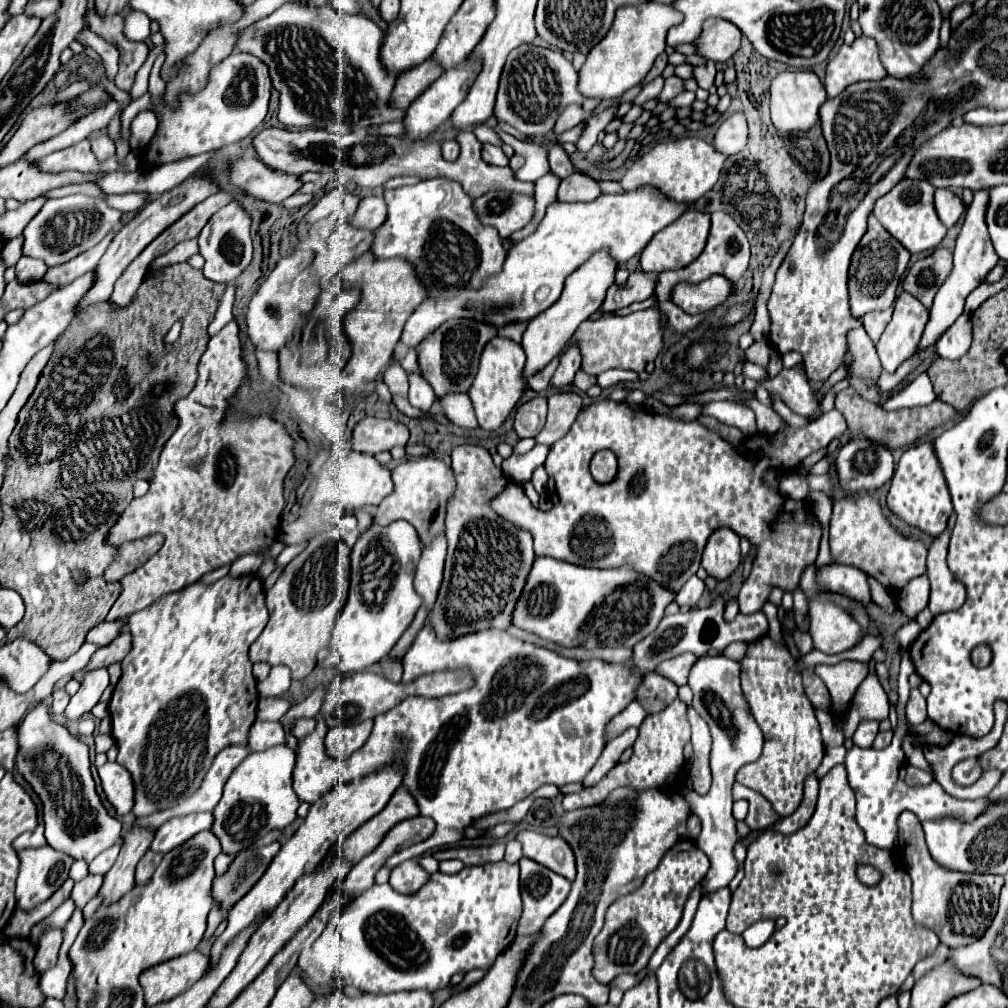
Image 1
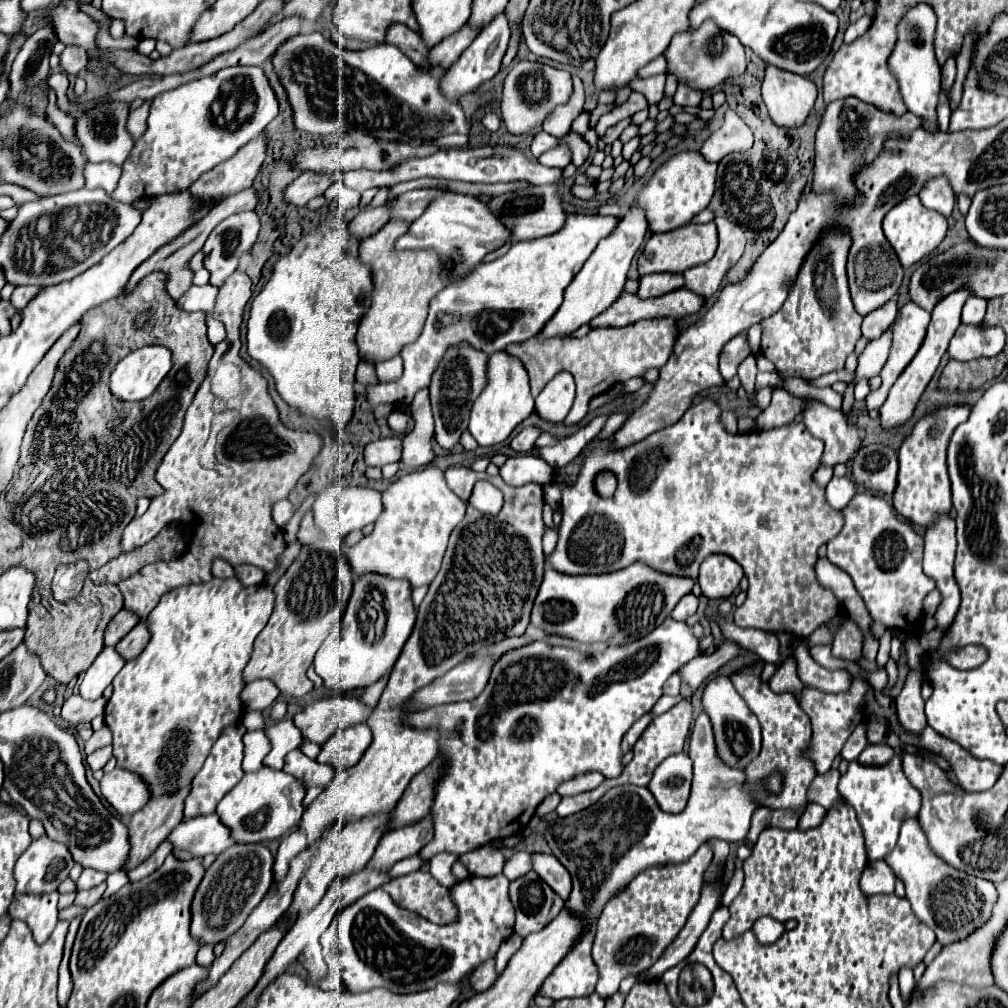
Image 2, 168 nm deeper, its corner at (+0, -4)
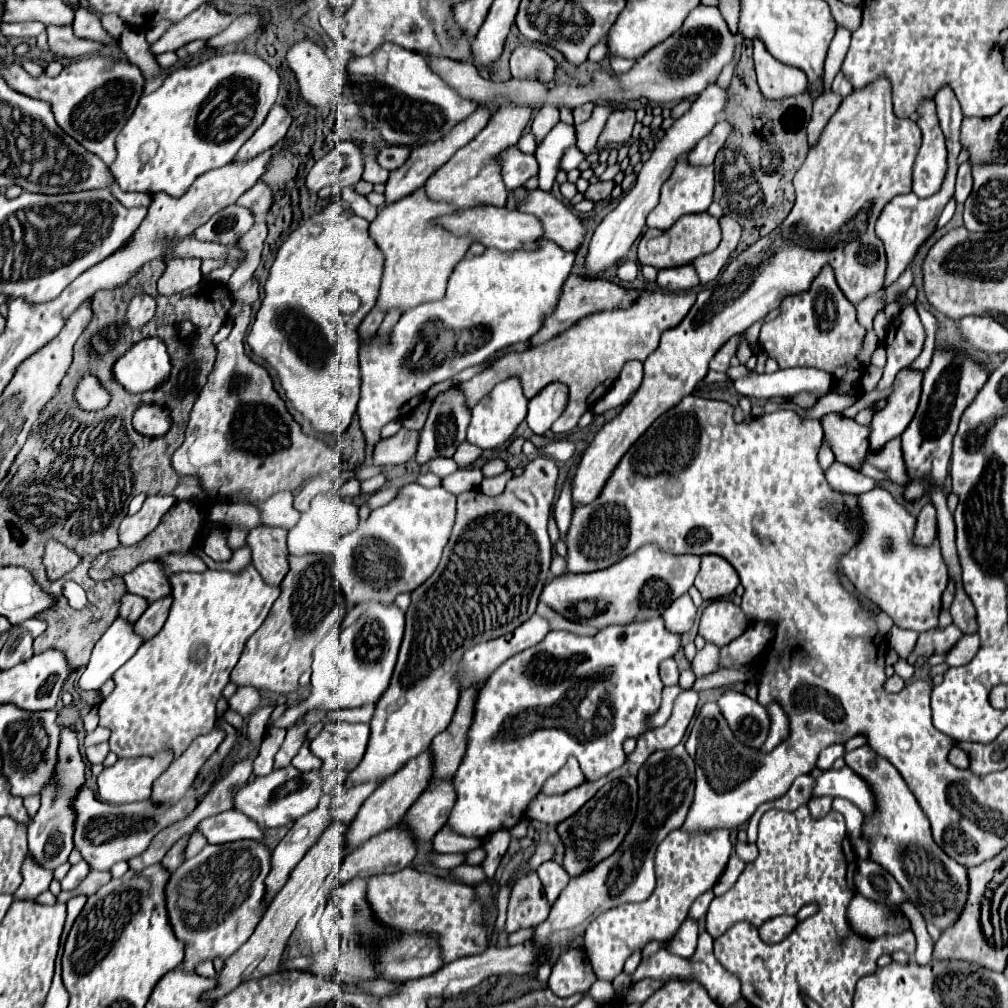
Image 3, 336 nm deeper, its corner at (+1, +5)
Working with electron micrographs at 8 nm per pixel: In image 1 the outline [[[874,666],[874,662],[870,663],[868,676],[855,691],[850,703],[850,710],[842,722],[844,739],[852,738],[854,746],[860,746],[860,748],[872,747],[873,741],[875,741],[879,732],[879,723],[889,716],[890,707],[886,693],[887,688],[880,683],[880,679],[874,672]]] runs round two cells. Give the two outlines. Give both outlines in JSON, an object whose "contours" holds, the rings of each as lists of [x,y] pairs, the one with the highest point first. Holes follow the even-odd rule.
{"contours":[[[[874,662],[869,665],[868,676],[861,682],[850,703],[850,710],[842,722],[844,739],[852,738],[862,720],[883,722],[889,716],[887,688],[874,672]]],[[[862,720],[857,725],[852,737],[854,746],[860,746],[860,748],[872,747],[879,732],[879,723],[875,720]]]]}

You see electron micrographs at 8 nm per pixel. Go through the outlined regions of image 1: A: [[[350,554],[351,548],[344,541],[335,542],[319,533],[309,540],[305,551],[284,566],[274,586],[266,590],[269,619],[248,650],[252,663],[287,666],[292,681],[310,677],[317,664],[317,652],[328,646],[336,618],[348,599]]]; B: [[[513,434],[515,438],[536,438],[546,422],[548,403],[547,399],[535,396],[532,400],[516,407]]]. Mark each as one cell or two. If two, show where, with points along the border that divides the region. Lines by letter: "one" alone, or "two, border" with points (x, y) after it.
A: one
B: one

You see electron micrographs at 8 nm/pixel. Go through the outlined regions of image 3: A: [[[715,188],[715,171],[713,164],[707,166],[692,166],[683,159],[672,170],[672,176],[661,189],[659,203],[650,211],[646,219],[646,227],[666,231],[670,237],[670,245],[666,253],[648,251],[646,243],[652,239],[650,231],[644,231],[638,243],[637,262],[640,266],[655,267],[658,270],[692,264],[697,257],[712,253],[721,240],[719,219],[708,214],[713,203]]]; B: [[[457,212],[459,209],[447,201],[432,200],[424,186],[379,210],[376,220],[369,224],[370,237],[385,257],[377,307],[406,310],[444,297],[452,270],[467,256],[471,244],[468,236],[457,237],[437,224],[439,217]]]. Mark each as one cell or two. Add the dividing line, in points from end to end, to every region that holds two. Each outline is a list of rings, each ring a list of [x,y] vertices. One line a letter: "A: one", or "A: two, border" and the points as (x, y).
A: two, border (707, 212), (701, 211), (683, 215), (665, 230)
B: one

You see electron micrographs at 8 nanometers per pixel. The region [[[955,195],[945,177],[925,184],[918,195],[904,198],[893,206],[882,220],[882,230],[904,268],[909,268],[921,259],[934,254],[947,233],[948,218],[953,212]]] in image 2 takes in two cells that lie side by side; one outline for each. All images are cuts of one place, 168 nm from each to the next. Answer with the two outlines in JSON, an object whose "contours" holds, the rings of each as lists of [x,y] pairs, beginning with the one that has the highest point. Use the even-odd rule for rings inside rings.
{"contours":[[[[945,177],[926,183],[924,190],[919,191],[918,196],[927,208],[941,214],[945,219],[950,218],[954,208],[955,195]]],[[[918,195],[904,198],[893,206],[882,220],[882,230],[904,268],[909,268],[921,259],[934,254],[947,233],[948,220],[936,211],[927,208]]]]}

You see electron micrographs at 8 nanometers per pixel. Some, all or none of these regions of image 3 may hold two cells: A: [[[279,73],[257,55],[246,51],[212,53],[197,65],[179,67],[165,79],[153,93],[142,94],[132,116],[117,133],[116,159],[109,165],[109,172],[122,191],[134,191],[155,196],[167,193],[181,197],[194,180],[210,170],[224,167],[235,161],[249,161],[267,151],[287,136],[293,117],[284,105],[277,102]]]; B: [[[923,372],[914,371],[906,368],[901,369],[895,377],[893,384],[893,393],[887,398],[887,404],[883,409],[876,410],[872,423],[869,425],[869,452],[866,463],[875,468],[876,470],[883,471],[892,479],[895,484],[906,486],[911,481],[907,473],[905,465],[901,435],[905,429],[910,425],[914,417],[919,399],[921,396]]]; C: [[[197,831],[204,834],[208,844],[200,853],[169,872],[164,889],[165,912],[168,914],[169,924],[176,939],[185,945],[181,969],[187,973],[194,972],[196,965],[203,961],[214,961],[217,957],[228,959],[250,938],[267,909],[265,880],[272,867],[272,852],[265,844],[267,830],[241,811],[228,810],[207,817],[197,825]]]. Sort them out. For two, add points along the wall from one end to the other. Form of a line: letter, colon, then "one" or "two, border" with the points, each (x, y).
A: two, border (276, 101), (271, 106), (263, 122), (241, 145), (234, 156), (235, 159)
B: two, border (900, 437), (895, 436), (878, 452), (870, 453)
C: two, border (264, 842), (243, 838), (220, 844), (208, 844)

